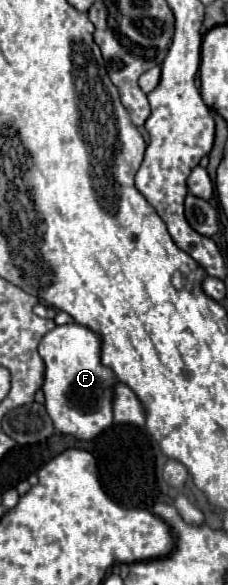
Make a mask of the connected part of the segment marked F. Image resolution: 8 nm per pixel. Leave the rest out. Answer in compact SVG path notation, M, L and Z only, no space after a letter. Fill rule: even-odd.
M78 323L60 325L48 331L38 345L38 353L46 363L42 385L46 397L46 411L58 433L72 435L80 441L94 439L98 433L112 425L114 417L112 399L118 379L110 367L102 365L100 347L100 335Z

